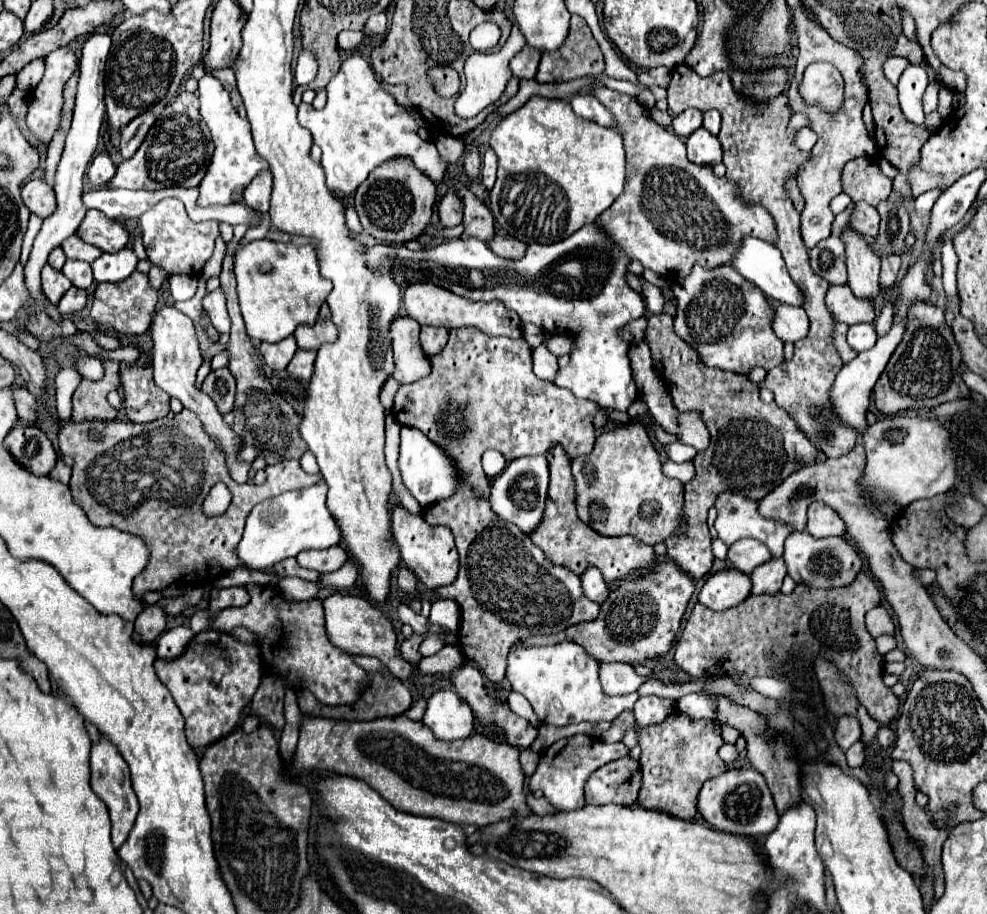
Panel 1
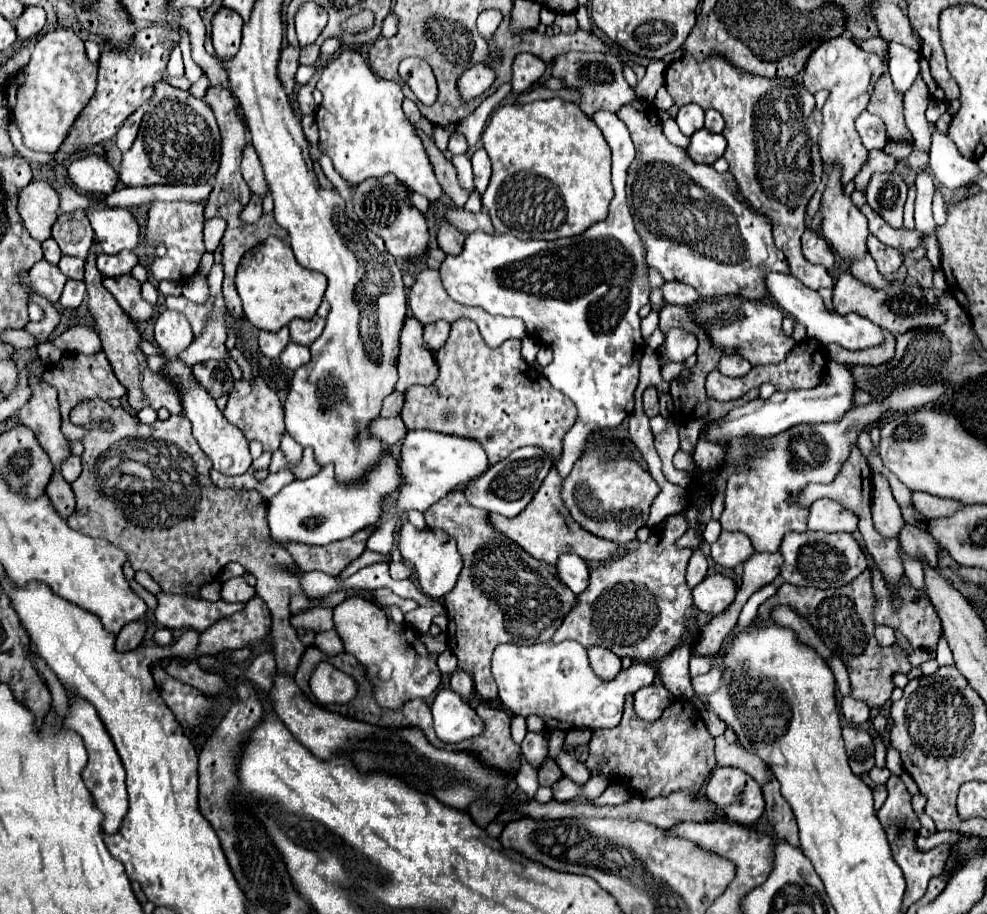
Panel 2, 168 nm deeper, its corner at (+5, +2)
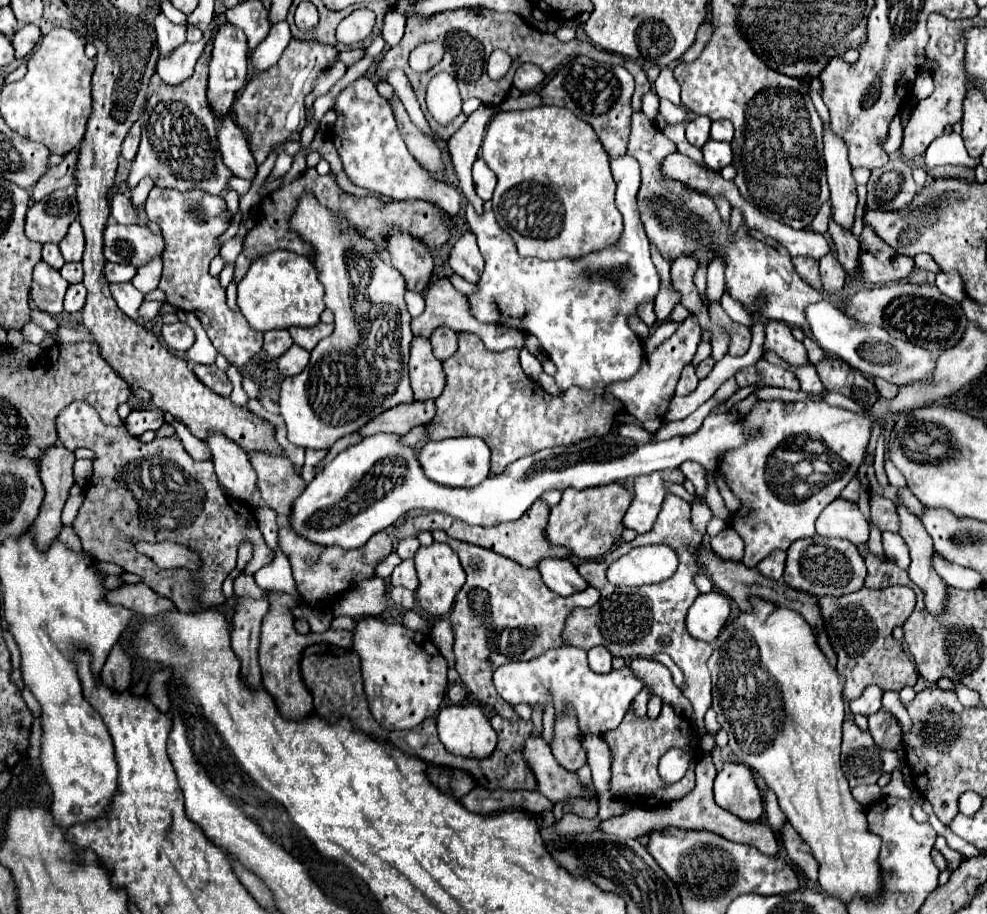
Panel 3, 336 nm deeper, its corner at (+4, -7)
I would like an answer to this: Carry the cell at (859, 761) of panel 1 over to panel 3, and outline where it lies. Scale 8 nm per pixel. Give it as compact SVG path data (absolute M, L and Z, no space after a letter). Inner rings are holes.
M852 719L844 721L842 769L850 787L872 785L882 773L892 773L898 767L898 753L880 749L872 735L868 731L860 731Z

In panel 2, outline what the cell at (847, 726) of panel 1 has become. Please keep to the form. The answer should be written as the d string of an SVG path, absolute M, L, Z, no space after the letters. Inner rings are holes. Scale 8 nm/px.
M845 696L841 702L843 716L849 724L865 724L871 718L871 708L863 700L855 700L853 696Z

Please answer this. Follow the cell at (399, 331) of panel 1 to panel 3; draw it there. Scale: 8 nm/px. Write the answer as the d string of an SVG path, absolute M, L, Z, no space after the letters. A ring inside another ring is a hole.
M418 335L412 339L408 367L410 367L410 381L412 381L412 391L416 401L440 397L444 389L442 361L438 361L432 355L432 347L428 339Z

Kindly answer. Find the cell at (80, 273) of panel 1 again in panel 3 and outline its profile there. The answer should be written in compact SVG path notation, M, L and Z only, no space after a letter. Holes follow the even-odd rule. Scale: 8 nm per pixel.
M66 263L60 273L68 283L82 283L82 263Z

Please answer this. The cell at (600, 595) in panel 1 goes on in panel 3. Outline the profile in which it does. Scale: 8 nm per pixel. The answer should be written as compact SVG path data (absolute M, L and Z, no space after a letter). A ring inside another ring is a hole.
M546 559L540 561L538 571L544 579L544 583L548 585L548 589L552 589L554 593L568 597L574 593L580 593L588 587L588 583L584 581L584 577L580 577L576 565L568 559Z

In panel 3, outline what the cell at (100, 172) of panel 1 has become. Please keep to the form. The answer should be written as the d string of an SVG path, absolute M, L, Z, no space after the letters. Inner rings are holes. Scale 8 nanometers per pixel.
M122 193L112 195L112 217L122 225L130 225L130 223L138 221L136 209L132 207L130 199L126 195L122 195Z

